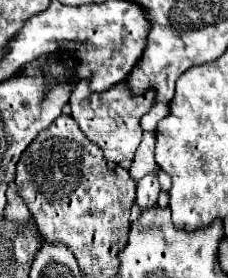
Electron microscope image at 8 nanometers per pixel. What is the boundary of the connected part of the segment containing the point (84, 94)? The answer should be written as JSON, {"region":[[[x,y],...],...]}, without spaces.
{"region":[[[89,79],[85,83],[77,83],[69,105],[71,105],[71,117],[77,121],[79,129],[87,135],[89,141],[93,141],[97,147],[101,147],[103,157],[111,163],[121,163],[125,159],[133,161],[135,151],[141,143],[143,129],[139,125],[139,119],[153,107],[155,103],[155,91],[145,91],[143,95],[133,95],[129,91],[129,79],[123,79],[121,83],[105,89],[105,91],[89,91]]]}

